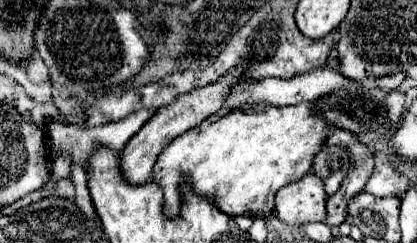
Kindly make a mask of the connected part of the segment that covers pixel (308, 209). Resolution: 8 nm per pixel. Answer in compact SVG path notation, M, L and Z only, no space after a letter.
M310 171L298 183L292 183L276 193L274 211L286 225L324 221L326 197L324 181L320 181L320 177Z

